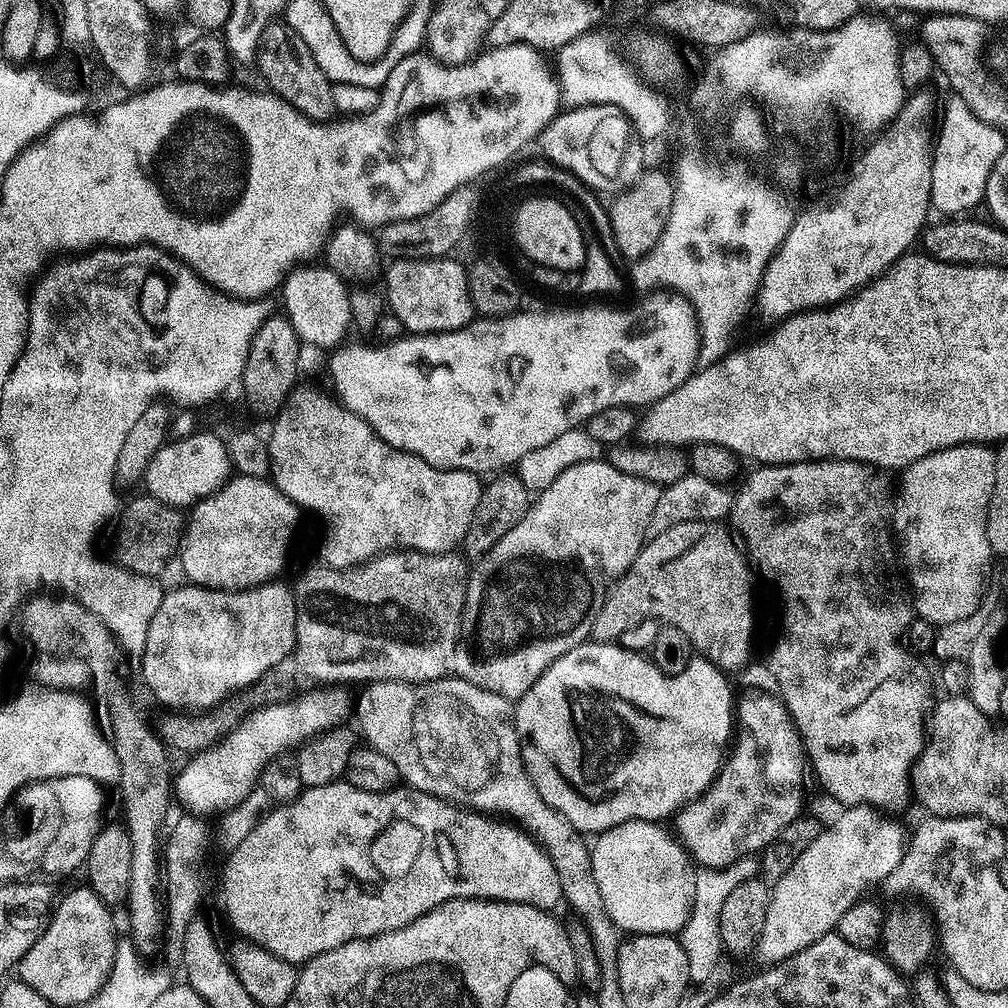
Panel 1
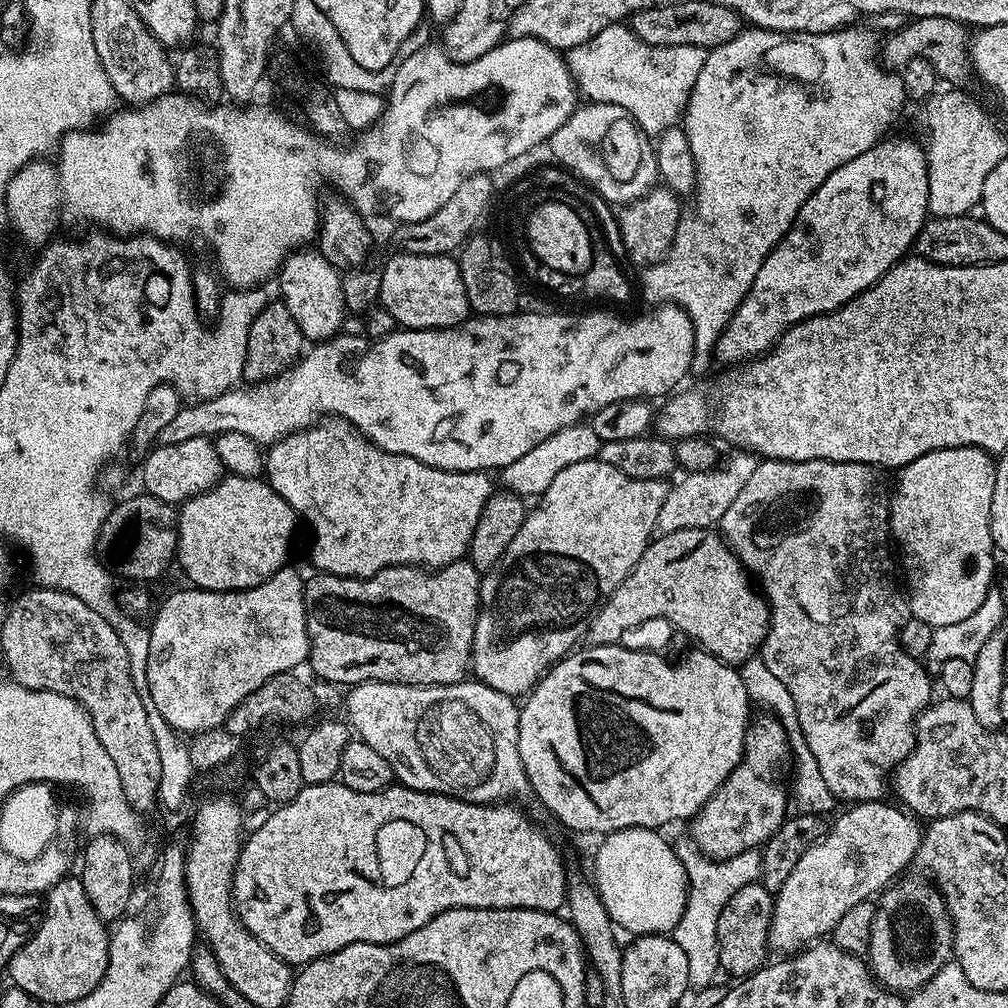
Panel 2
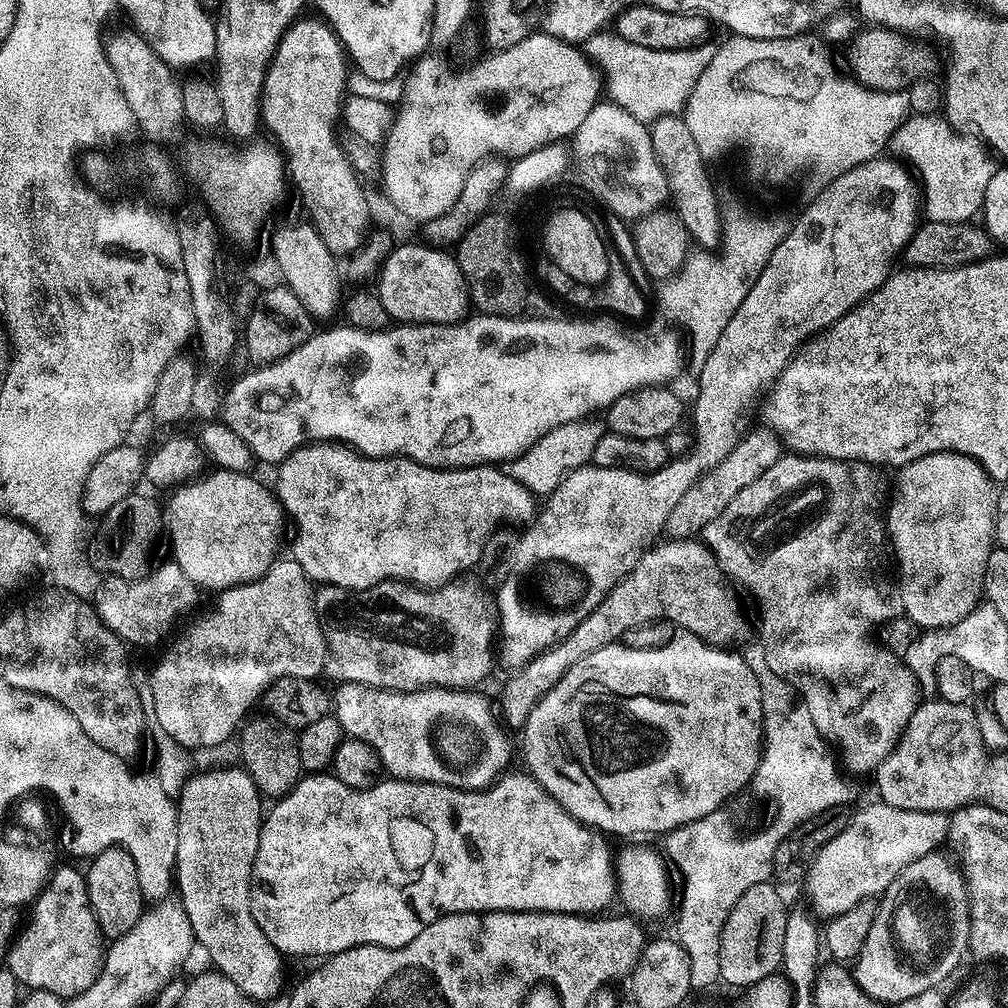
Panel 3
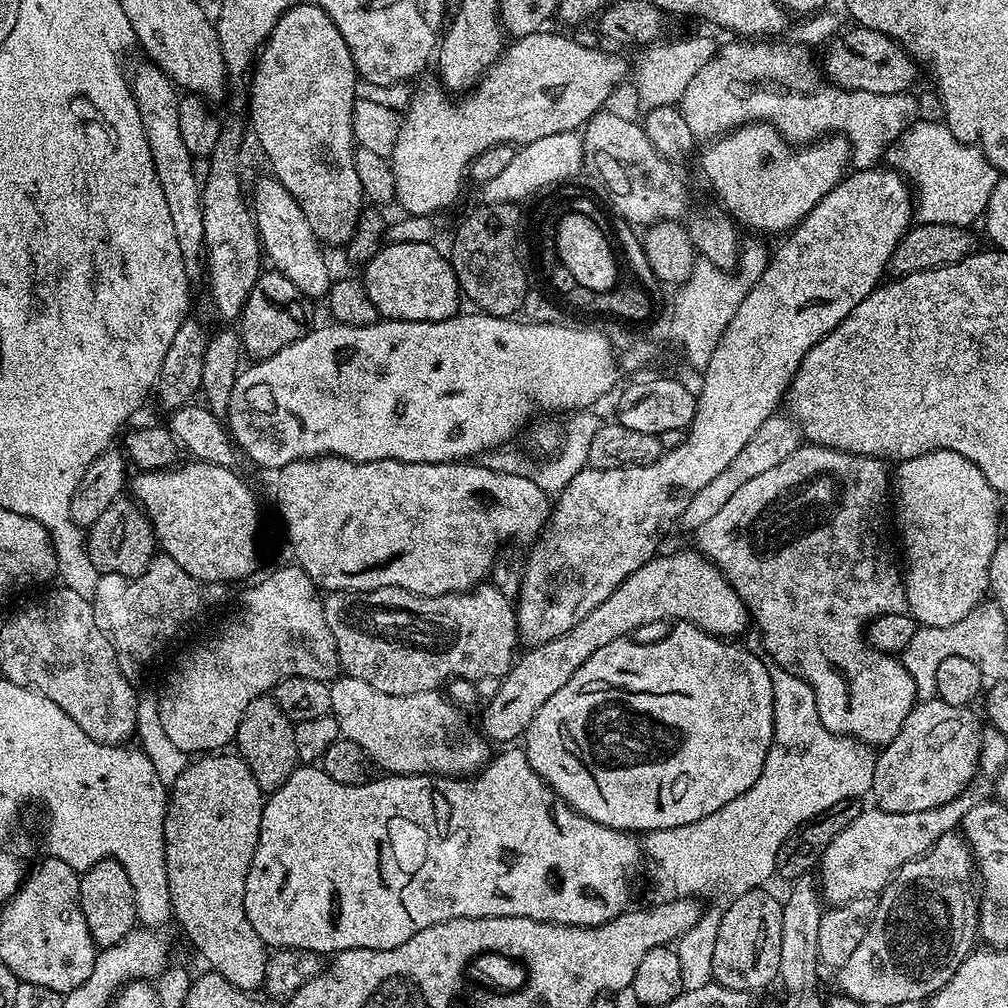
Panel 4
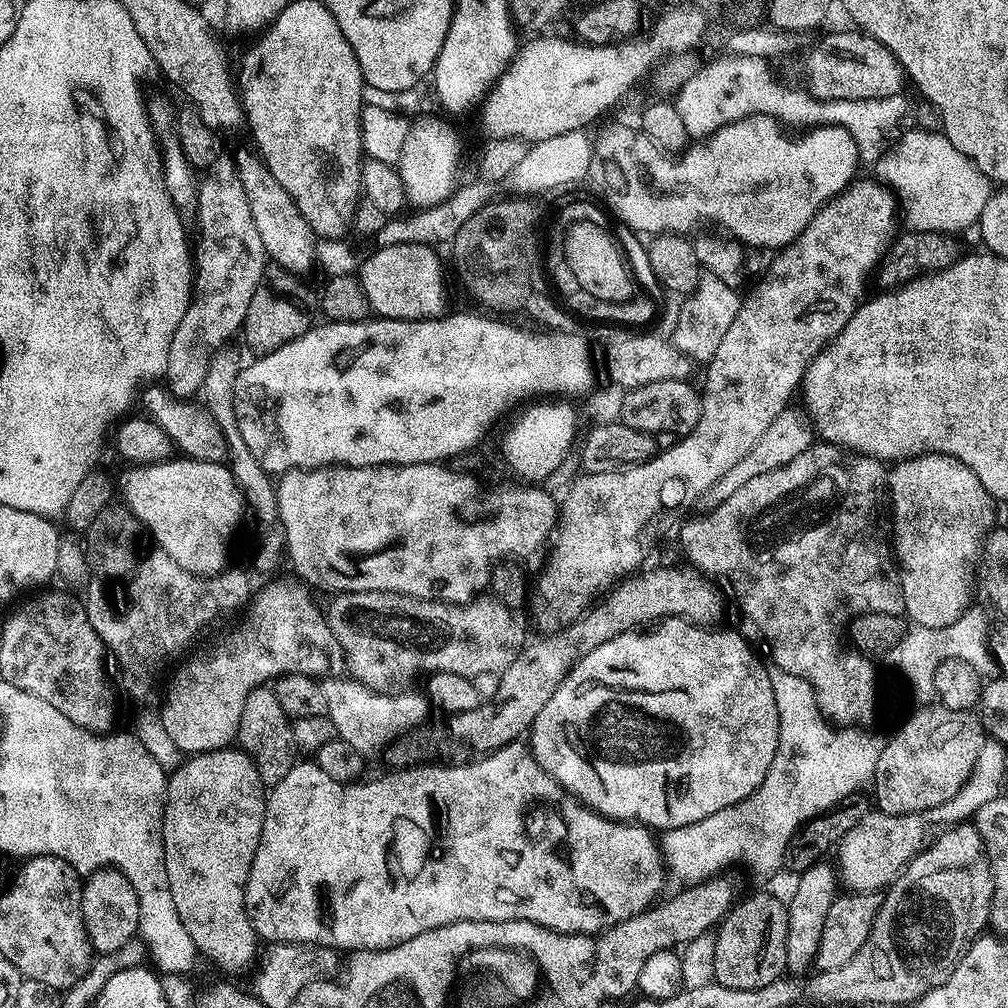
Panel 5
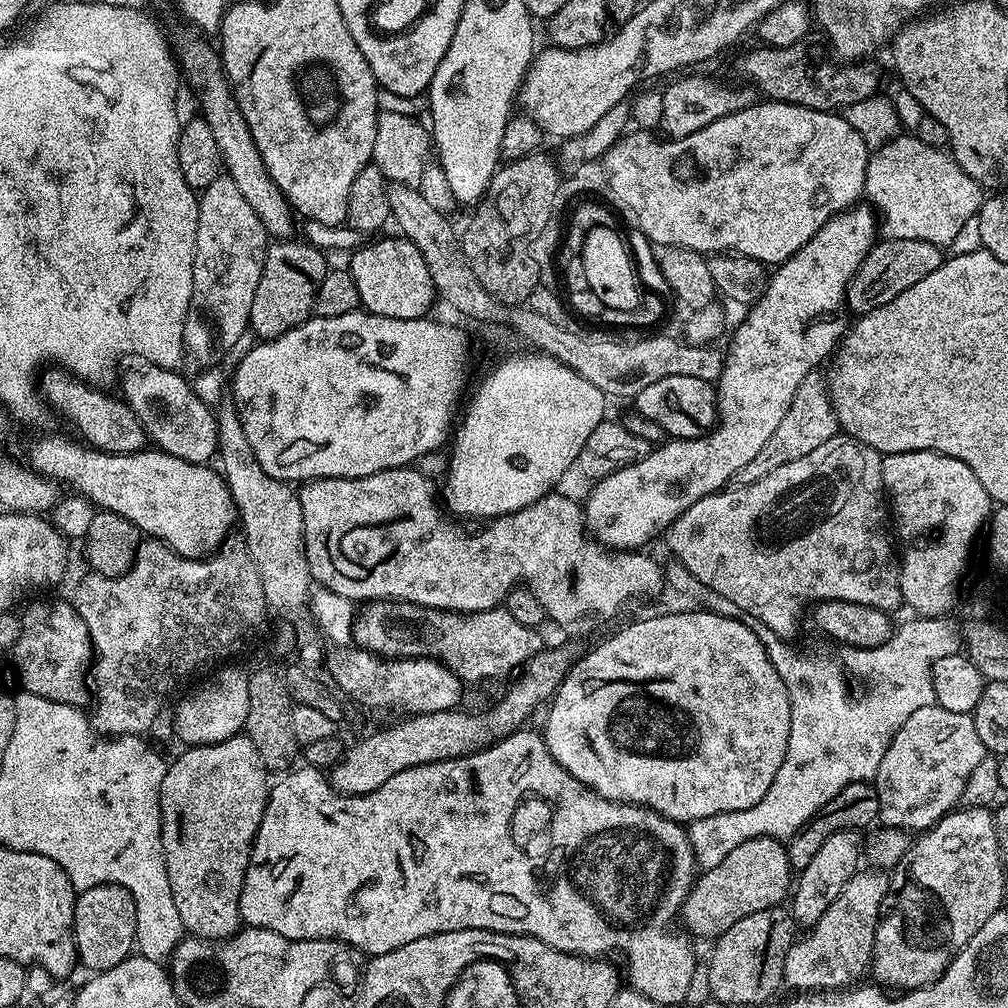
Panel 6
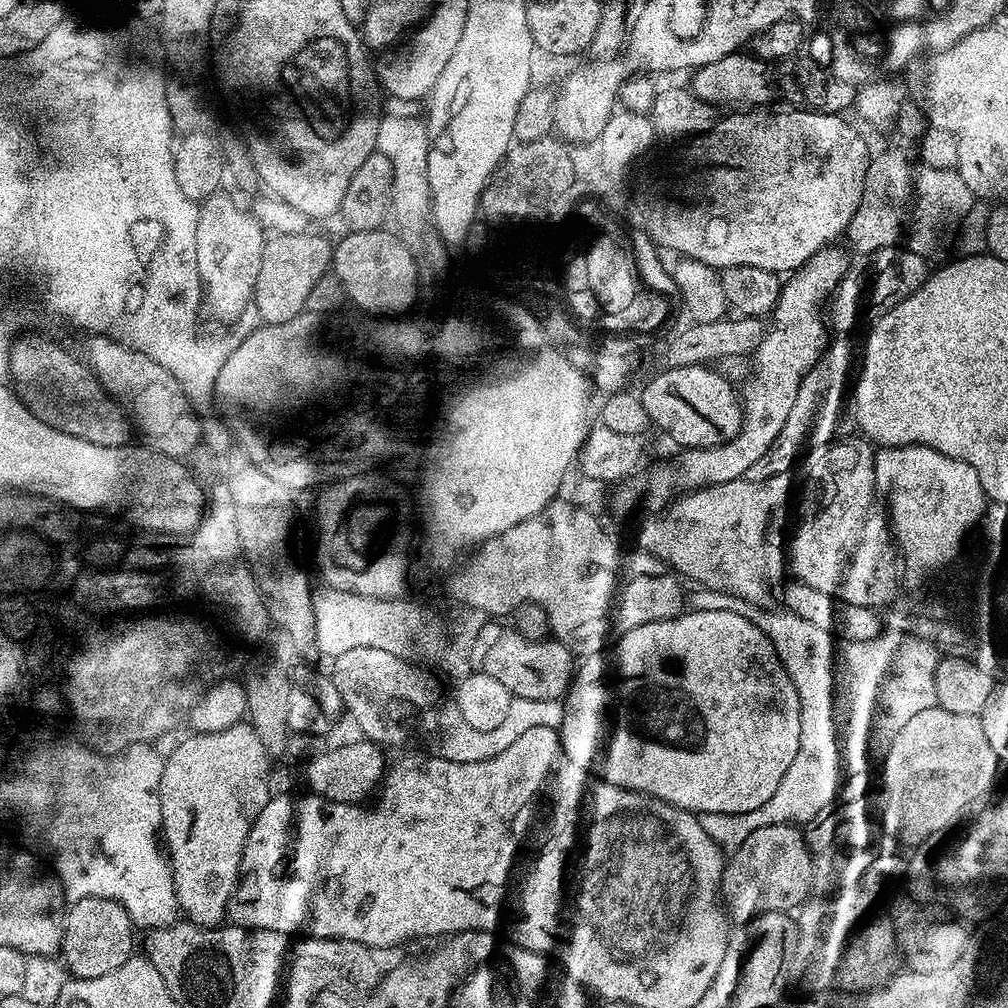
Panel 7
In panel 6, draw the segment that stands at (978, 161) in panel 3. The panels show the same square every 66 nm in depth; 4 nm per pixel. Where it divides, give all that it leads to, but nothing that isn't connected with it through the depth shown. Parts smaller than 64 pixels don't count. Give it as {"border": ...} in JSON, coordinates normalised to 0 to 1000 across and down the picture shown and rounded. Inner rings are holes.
{"border":[[[894,133],[862,154],[857,188],[860,199],[874,216],[875,230],[880,237],[905,236],[934,246],[944,242],[955,221],[969,215],[976,199],[974,185],[962,177],[939,150],[918,143],[907,133]]]}

